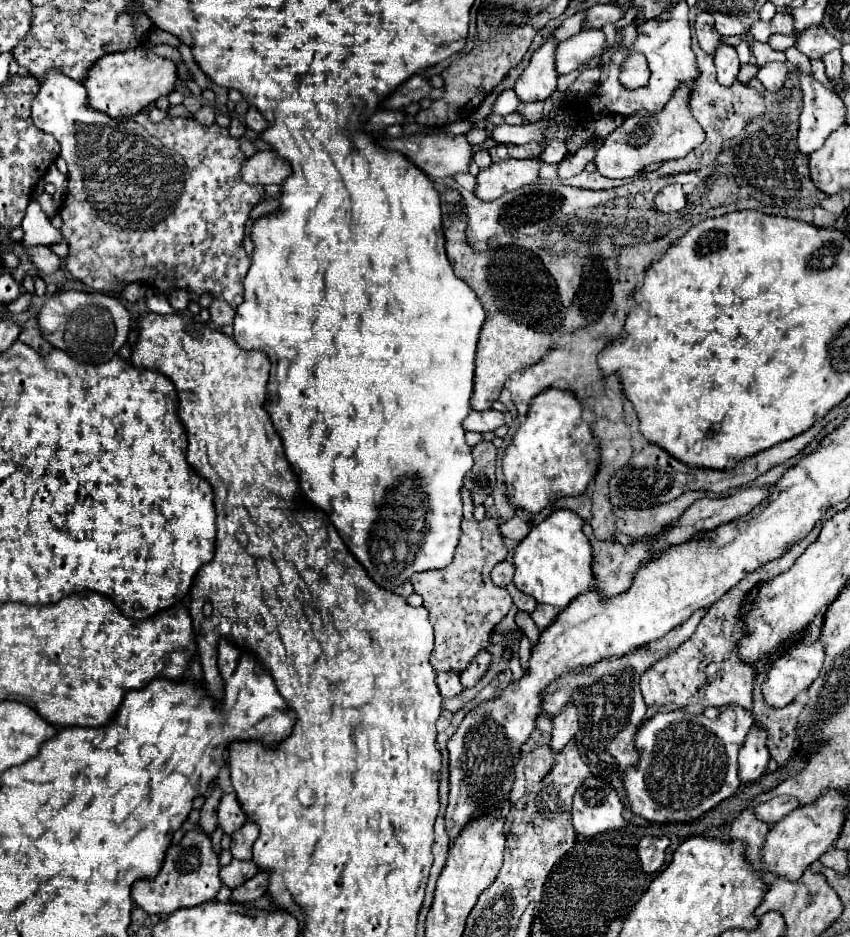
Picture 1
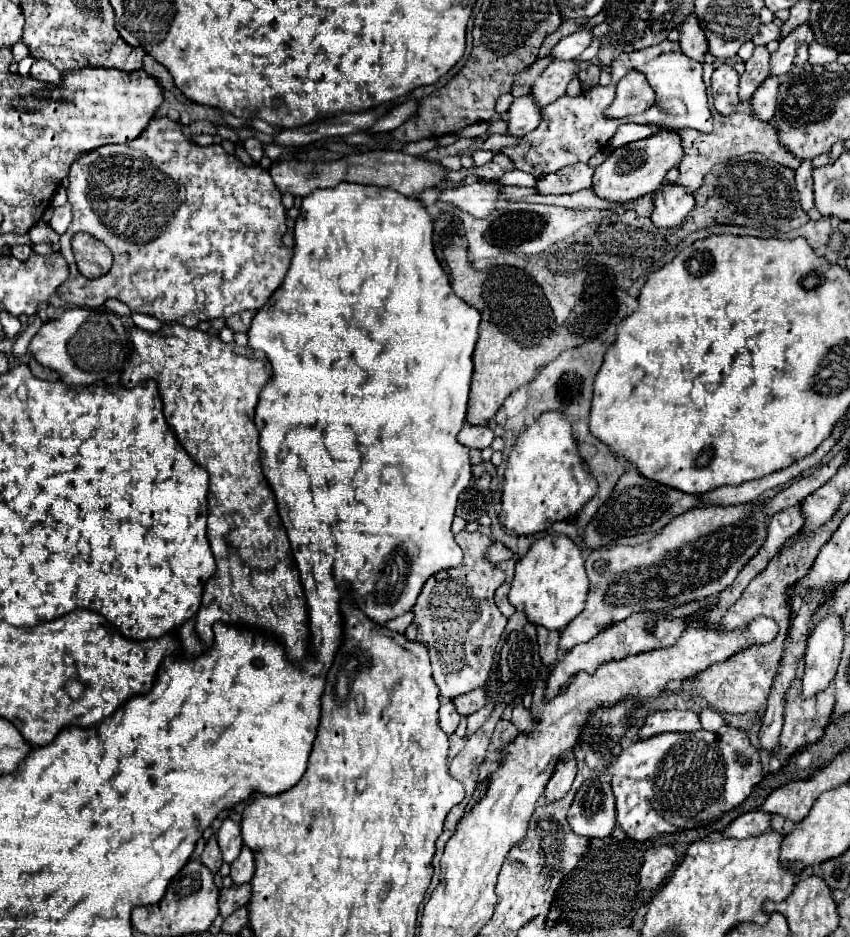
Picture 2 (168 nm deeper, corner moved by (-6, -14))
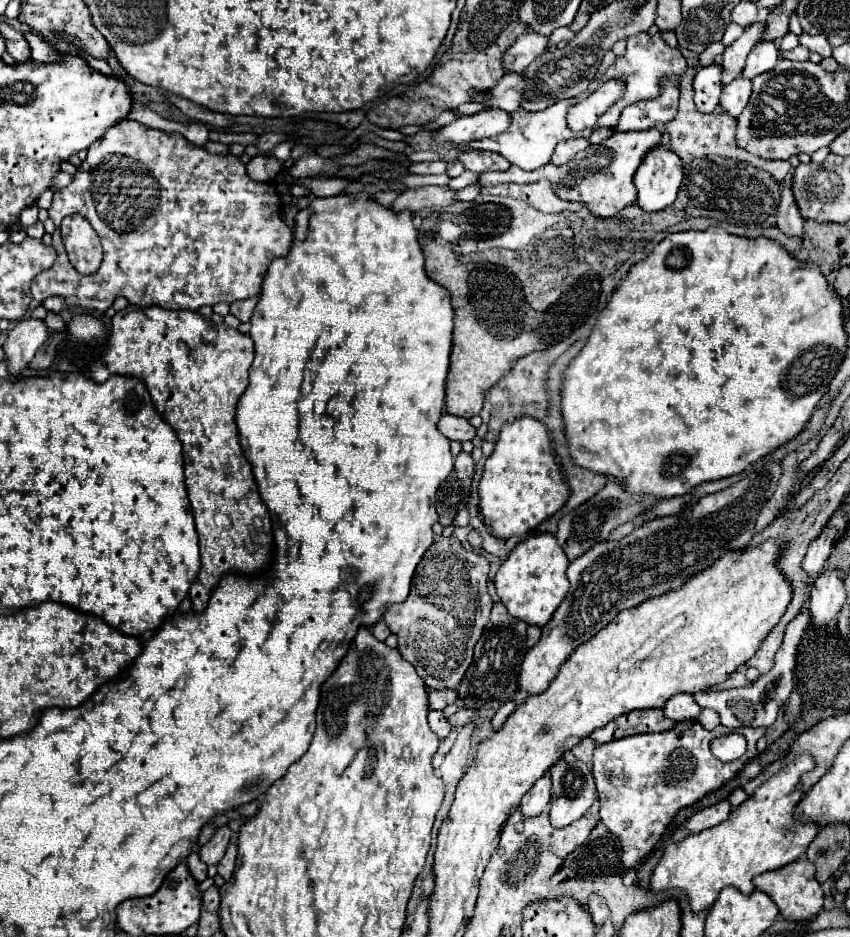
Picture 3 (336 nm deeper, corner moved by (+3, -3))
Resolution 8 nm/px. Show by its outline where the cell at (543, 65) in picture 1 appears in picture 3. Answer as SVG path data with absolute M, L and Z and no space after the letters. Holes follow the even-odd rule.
M485 109L475 115L459 117L457 121L445 125L435 133L435 139L451 143L475 141L503 133L505 129L509 129L509 125L511 125L511 113L505 113L501 109Z

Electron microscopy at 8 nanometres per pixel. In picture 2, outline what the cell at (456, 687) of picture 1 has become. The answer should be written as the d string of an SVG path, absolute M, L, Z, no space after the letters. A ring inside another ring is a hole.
M452 702L442 704L440 706L440 728L446 734L454 734L458 728L458 722L460 722L460 716L458 716L458 712L454 712L454 704Z

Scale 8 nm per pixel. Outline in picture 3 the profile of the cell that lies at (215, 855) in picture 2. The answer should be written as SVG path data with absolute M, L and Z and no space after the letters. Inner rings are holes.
M191 851L191 855L187 857L187 865L189 865L189 871L193 873L197 883L201 883L207 877L207 865L201 861L199 851Z

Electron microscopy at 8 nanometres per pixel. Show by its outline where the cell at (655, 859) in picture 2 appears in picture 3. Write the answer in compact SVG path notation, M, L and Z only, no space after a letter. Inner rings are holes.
M681 721L675 729L665 733L641 733L637 737L623 737L621 741L609 741L609 745L597 745L593 755L593 777L599 791L601 821L621 841L625 869L635 869L655 849L661 835L673 817L729 783L749 759L757 755L755 743L763 737L765 729L725 729L719 725L715 735L727 735L743 731L747 737L747 753L737 761L723 763L711 755L709 743L713 731L703 729L697 721Z

